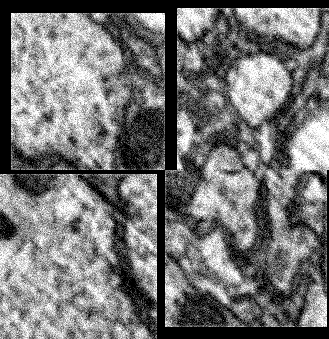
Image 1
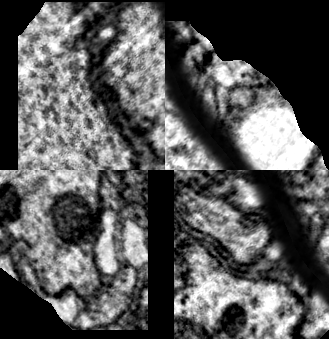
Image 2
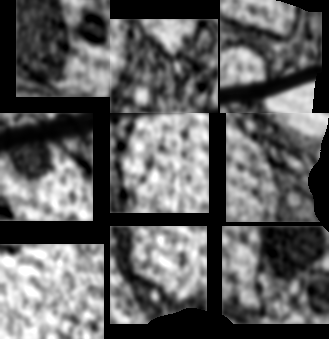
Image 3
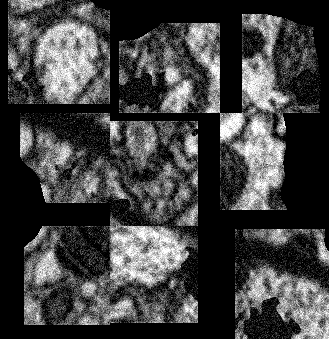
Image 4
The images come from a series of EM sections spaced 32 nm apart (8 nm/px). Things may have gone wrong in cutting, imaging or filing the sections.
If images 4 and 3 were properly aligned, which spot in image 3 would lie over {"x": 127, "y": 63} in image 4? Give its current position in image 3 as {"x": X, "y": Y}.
{"x": 183, "y": 76}

